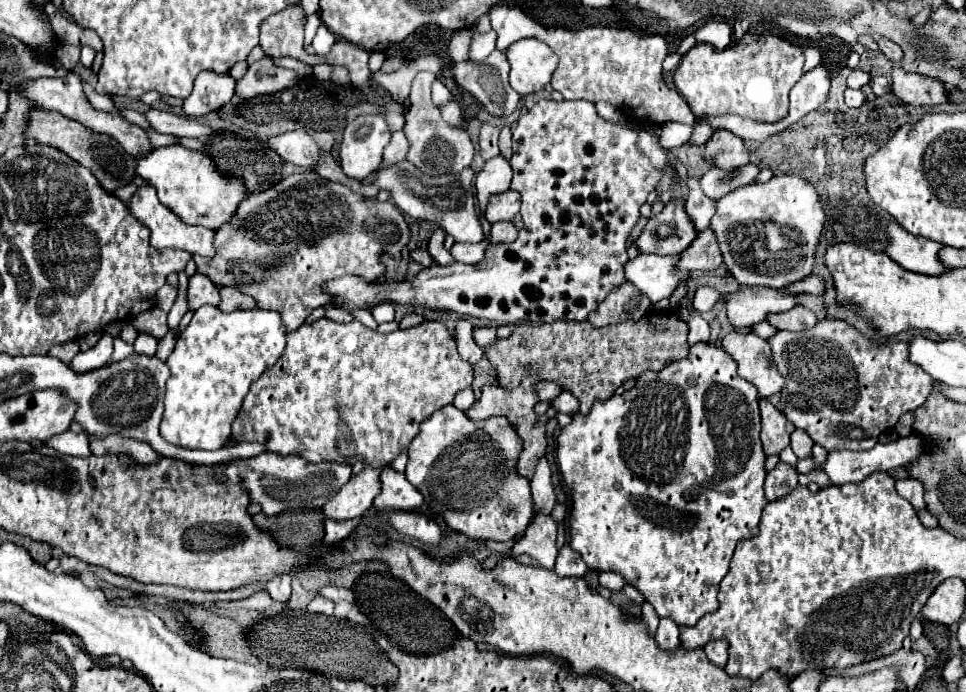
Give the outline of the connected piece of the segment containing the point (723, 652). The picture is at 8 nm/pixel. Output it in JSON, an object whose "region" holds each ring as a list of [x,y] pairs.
{"region":[[[725,641],[709,643],[709,645],[705,645],[705,653],[707,653],[707,657],[711,659],[713,665],[723,667],[725,661],[727,661],[727,643]]]}

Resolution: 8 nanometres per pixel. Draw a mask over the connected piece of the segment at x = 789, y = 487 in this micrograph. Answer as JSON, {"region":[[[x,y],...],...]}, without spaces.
{"region":[[[779,463],[773,471],[767,473],[765,489],[767,489],[767,501],[775,501],[785,497],[797,487],[797,471],[791,465]]]}

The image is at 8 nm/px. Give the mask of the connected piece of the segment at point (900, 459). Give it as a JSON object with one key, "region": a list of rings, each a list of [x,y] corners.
{"region":[[[911,433],[907,437],[899,437],[899,439],[889,441],[889,443],[877,443],[869,451],[855,451],[855,453],[853,451],[829,451],[829,457],[827,457],[827,463],[825,463],[823,469],[829,475],[829,479],[833,481],[833,485],[861,483],[865,477],[869,477],[875,471],[889,471],[889,469],[895,469],[895,467],[917,463],[923,455],[935,453],[939,449],[943,449],[941,441],[923,437],[921,433]]]}

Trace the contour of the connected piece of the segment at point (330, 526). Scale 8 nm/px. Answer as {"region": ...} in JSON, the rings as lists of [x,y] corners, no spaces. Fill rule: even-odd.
{"region":[[[359,517],[351,521],[333,521],[325,519],[325,545],[337,545],[341,543],[355,527],[359,525]]]}

